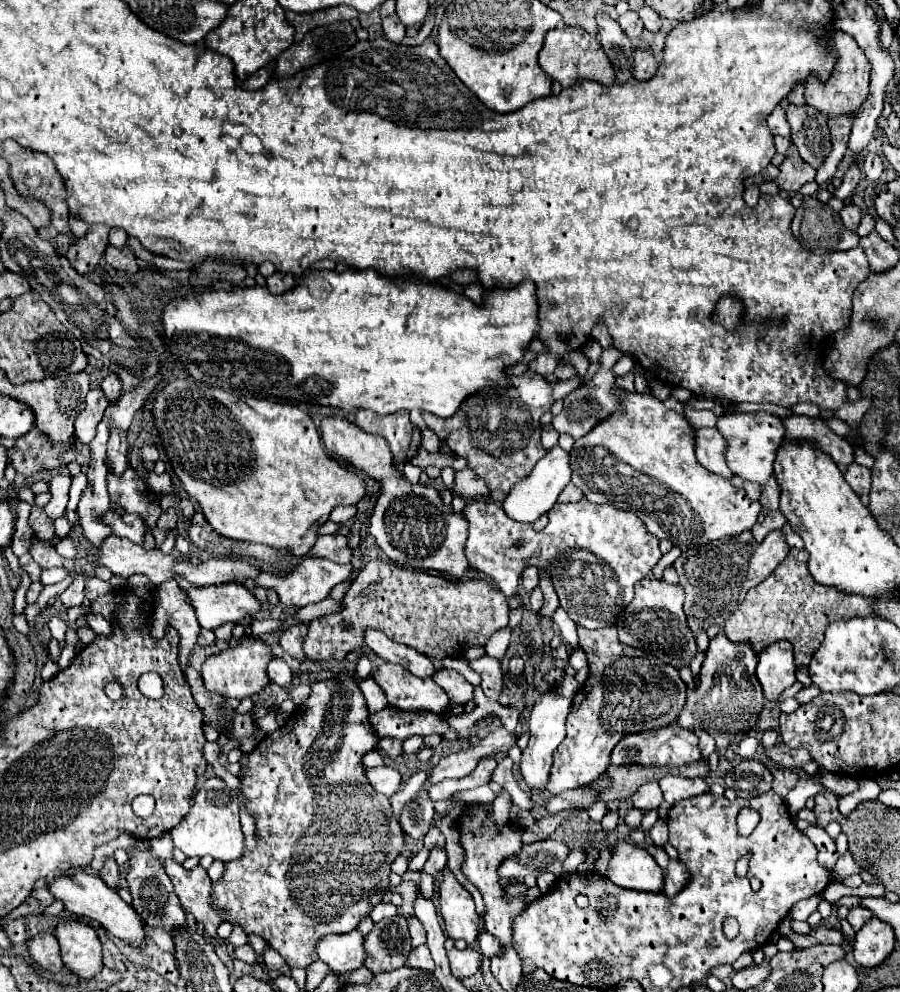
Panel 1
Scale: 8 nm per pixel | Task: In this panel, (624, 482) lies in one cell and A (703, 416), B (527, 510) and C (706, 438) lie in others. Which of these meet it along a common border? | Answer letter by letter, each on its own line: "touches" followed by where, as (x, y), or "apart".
A: touches (688, 421)
B: touches (570, 467)
C: touches (701, 463)

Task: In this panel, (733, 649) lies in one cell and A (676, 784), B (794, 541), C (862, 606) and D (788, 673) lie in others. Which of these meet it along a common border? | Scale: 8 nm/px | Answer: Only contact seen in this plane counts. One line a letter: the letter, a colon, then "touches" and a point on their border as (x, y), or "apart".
A: apart
B: apart
C: touches (740, 641)
D: touches (758, 679)

